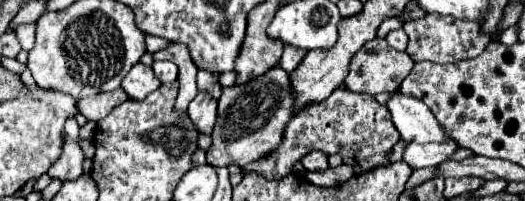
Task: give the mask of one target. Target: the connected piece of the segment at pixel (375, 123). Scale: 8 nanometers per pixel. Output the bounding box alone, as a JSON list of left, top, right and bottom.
[246,88,400,178]

